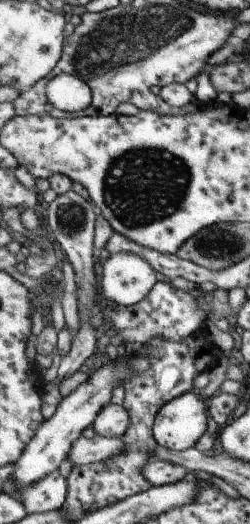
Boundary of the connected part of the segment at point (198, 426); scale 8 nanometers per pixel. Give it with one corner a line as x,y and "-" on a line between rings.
187,392
173,398
157,413
155,440
163,448
174,451
193,448
209,428
208,403
208,399
201,398
195,392

